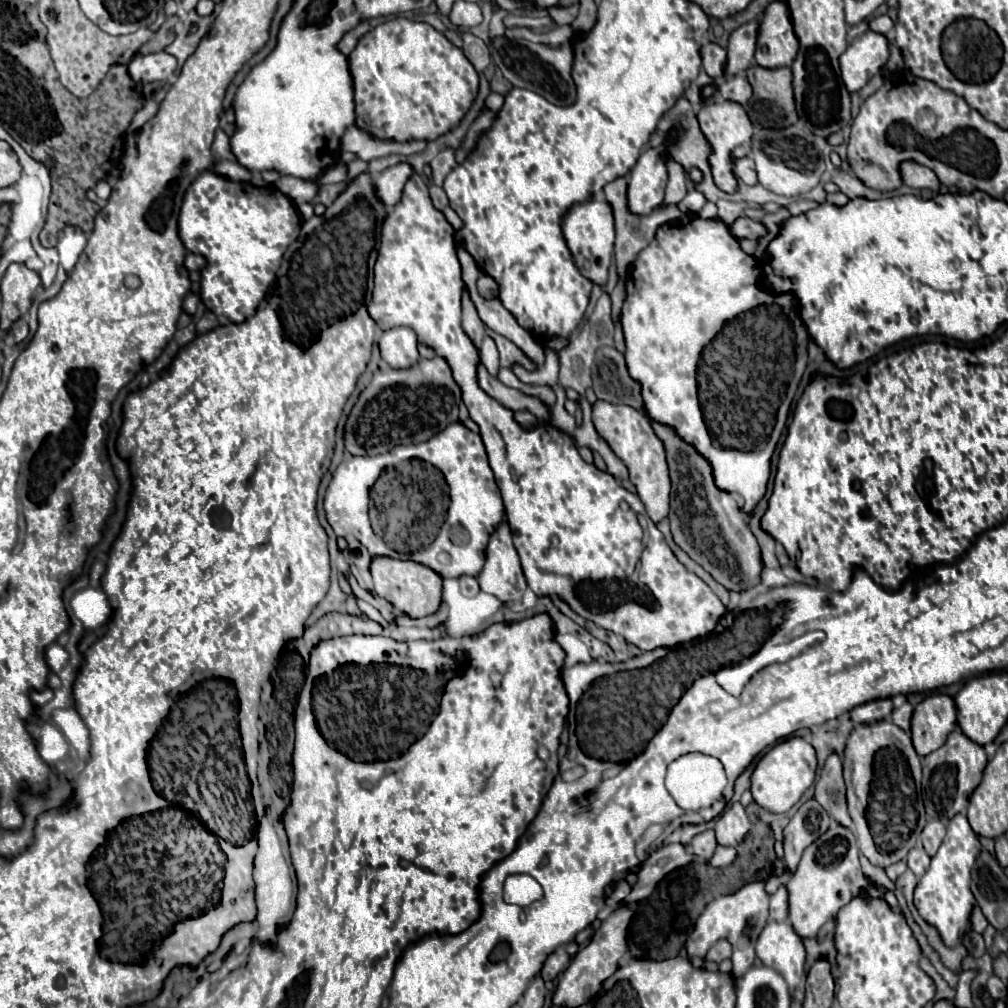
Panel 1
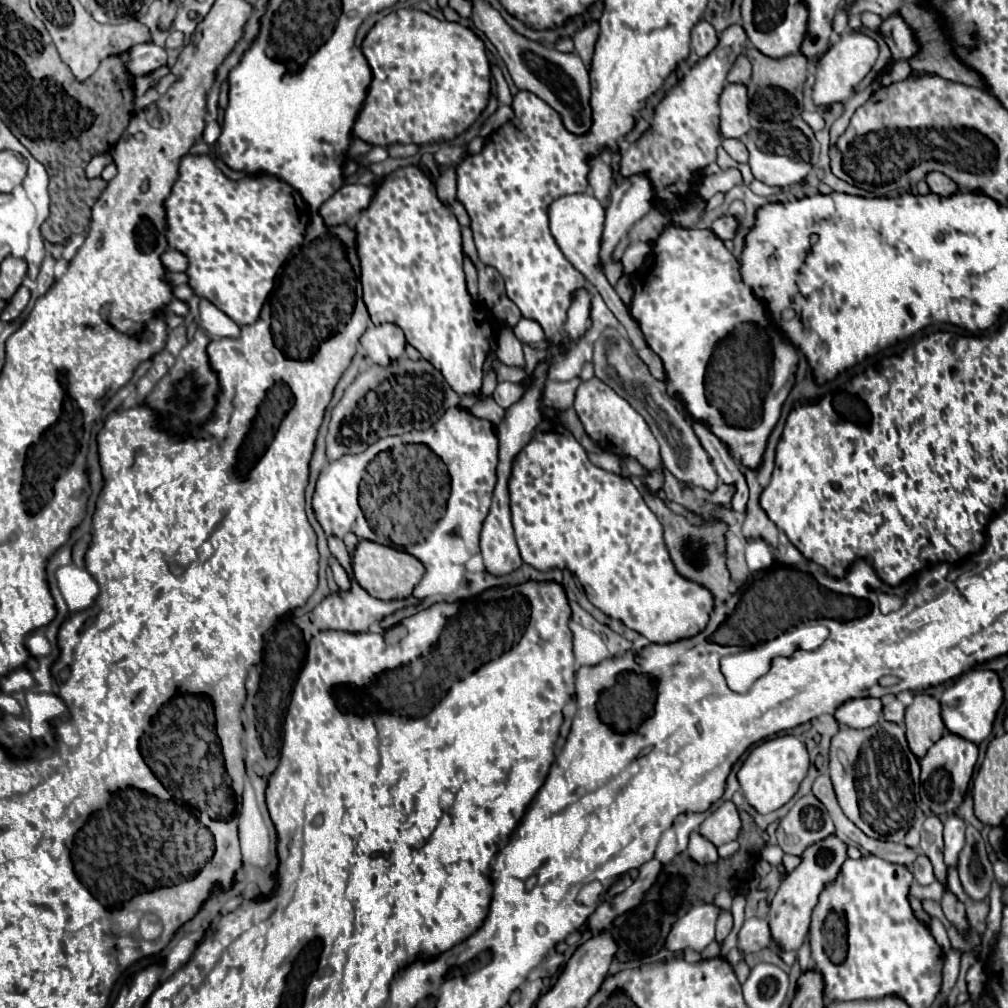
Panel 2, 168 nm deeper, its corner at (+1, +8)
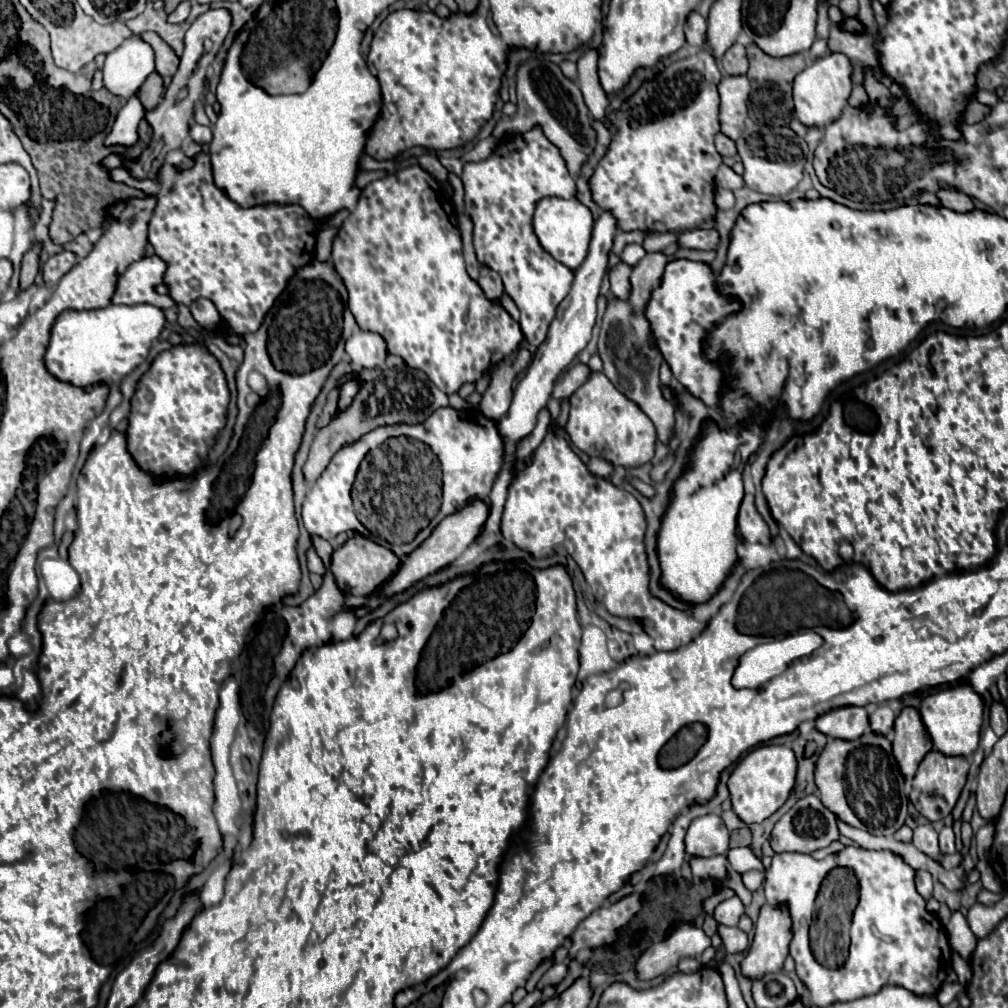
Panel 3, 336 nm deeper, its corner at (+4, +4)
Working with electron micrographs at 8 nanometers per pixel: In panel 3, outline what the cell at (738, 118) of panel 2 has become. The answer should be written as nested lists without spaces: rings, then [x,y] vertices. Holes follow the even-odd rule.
[[[724,76],[718,84],[720,94],[720,130],[728,138],[736,140],[744,130],[748,116],[750,82],[746,76]]]

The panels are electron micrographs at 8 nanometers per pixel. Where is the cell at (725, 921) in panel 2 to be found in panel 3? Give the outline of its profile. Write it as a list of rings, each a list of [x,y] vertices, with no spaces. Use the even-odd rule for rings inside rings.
[[[732,896],[728,900],[722,900],[718,906],[716,906],[716,912],[714,912],[714,918],[718,924],[724,924],[724,926],[738,926],[738,920],[740,916],[744,914],[744,904],[738,896]]]

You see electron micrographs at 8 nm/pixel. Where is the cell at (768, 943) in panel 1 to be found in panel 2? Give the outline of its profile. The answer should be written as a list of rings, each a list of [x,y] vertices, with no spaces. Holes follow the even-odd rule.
[[[749,918],[745,920],[741,932],[739,932],[739,948],[743,954],[749,954],[749,952],[759,952],[763,948],[771,948],[779,954],[779,958],[785,962],[785,964],[793,964],[796,962],[797,954],[795,952],[785,952],[775,940],[773,940],[773,934],[771,934],[771,926],[767,920],[763,918]]]

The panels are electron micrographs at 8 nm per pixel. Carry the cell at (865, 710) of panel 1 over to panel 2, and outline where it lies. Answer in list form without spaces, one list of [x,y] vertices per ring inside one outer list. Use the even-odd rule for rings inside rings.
[[[855,698],[841,704],[835,712],[839,724],[847,724],[849,728],[869,728],[881,718],[883,704],[879,698]]]

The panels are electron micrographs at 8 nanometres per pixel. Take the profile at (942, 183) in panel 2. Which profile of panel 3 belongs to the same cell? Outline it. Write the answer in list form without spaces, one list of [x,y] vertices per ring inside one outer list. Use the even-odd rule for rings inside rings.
[[[940,190],[938,198],[940,198],[944,208],[950,208],[954,212],[970,212],[970,210],[974,210],[972,200],[968,196],[964,196],[962,192],[956,192],[956,190]]]

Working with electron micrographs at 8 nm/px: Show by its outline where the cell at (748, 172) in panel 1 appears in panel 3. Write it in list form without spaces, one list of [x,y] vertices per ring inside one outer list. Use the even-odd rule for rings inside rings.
[[[722,132],[716,134],[716,150],[722,154],[722,156],[734,156],[736,154],[736,144],[724,136]]]

